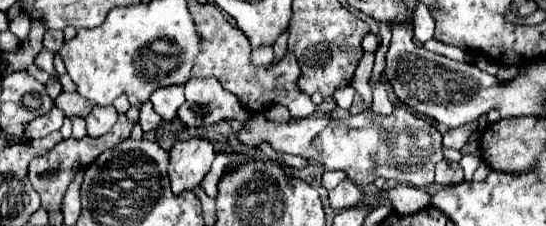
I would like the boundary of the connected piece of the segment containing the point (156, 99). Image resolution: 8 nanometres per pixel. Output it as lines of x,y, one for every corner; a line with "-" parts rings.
181,85
163,87
151,95
151,103
163,121
173,121
177,117
177,109
185,103
183,87

